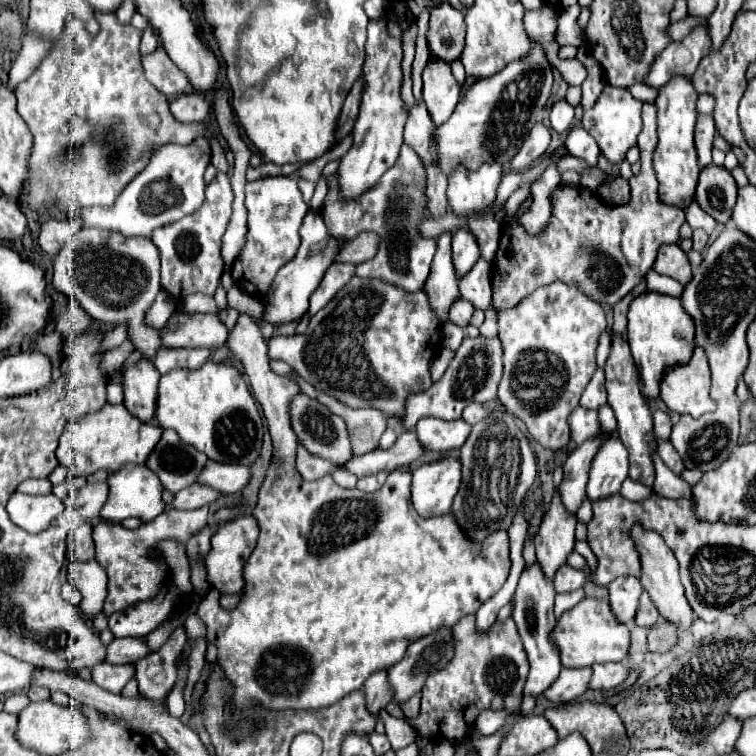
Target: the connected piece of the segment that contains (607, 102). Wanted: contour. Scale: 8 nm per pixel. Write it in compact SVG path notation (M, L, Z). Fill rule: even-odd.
M606 84L600 98L598 98L598 102L596 102L596 106L584 112L582 126L588 134L594 136L594 140L598 142L602 154L610 162L622 162L626 152L632 146L636 146L636 138L642 130L642 102L636 100L628 90L614 88L610 84Z

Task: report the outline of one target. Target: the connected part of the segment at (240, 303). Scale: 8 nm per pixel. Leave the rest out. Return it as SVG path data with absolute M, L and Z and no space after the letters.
M236 284L228 290L228 308L234 308L234 310L238 310L240 314L248 314L250 318L254 318L256 324L258 324L258 328L260 328L260 332L262 332L262 328L264 328L264 334L266 334L264 340L268 340L268 338L272 336L272 330L274 330L274 328L268 326L268 324L262 324L260 300L254 298L254 296L250 296L248 292L242 292Z

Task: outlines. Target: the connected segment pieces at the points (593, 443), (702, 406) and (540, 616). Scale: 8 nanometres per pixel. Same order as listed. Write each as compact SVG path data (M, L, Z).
M598 438L598 440L588 440L584 444L576 446L576 450L568 456L568 460L564 464L564 480L558 486L558 492L560 492L562 504L566 506L566 510L570 514L576 514L586 498L588 468L602 442L604 440Z
M698 346L694 348L694 354L688 364L668 368L660 380L660 398L664 400L664 404L676 414L690 414L694 418L712 412L716 408L716 404L708 396L708 390L710 390L710 368L704 350Z
M534 564L530 570L524 570L514 594L514 622L518 626L524 650L528 656L532 656L530 660L530 674L524 686L524 696L540 696L560 674L562 664L560 664L560 654L558 648L552 642L552 632L556 626L556 618L554 618L554 596L556 590L554 586L544 578L542 570L538 568L538 564Z

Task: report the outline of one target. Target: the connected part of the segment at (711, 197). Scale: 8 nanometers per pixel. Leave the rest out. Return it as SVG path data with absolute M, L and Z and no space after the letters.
M710 164L702 168L700 172L700 180L696 188L696 202L716 222L726 224L736 204L736 190L738 190L736 180L732 178L730 170L726 170L724 166Z

